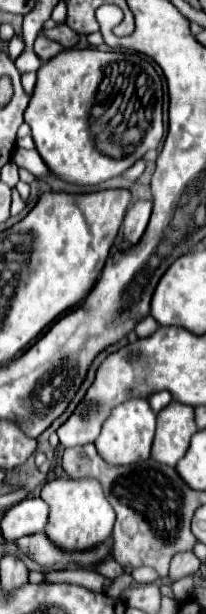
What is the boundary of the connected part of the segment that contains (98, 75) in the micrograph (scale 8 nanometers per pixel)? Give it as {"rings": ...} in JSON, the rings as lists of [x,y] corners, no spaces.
{"rings":[[[69,48],[37,70],[37,84],[25,110],[37,152],[49,170],[73,184],[99,184],[121,176],[147,150],[159,148],[163,138],[163,88],[151,60],[139,52],[103,52],[97,48]]]}

